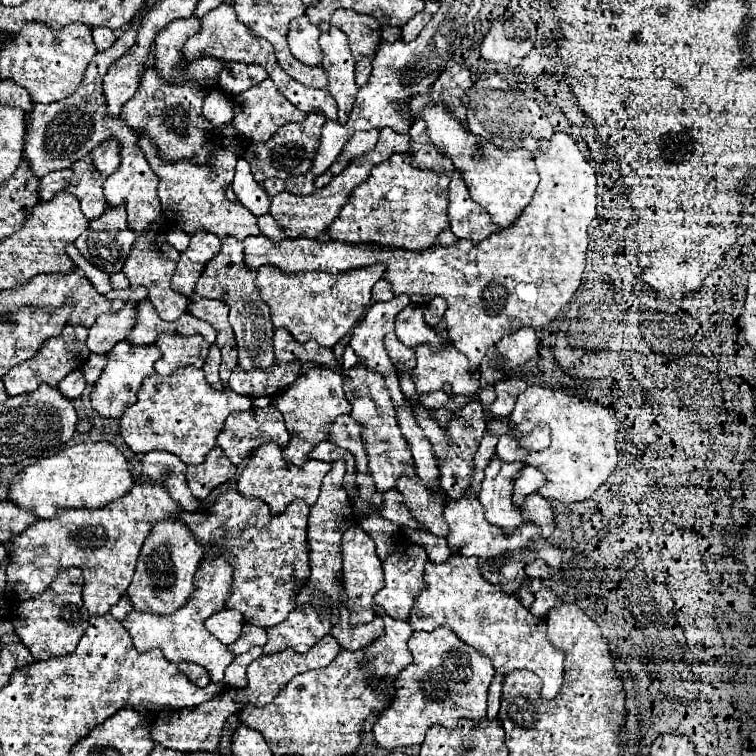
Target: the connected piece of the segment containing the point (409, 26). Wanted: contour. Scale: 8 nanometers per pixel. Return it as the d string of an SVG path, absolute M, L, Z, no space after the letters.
M421 12L421 14L415 14L403 28L401 28L401 40L403 42L411 42L419 36L419 32L425 28L425 24L431 20L431 14L427 12Z

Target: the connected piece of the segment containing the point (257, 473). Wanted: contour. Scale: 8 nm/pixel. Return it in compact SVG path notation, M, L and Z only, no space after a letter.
M269 442L253 452L251 462L245 466L243 474L237 480L237 488L247 498L261 498L263 502L267 502L273 514L281 514L285 512L287 504L293 500L305 500L307 506L313 506L319 496L321 480L329 470L331 462L321 462L321 460L309 460L305 466L289 466L281 458L281 448Z

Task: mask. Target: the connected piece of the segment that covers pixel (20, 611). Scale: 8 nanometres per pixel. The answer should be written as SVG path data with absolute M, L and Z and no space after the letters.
M67 568L55 578L55 582L43 594L31 600L19 602L9 612L9 620L13 622L17 636L31 650L35 660L47 660L51 656L69 654L77 646L79 638L85 634L89 624L87 622L89 612L85 610L85 604L81 598L83 586L85 586L83 572L79 568Z

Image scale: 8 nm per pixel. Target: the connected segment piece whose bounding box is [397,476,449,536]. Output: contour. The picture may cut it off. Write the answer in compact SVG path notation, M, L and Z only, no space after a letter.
M399 478L397 482L397 490L403 494L405 498L405 506L409 508L409 512L413 514L413 518L431 534L435 536L447 536L449 528L443 520L443 504L439 498L435 498L431 494L431 490L427 490L419 478Z

